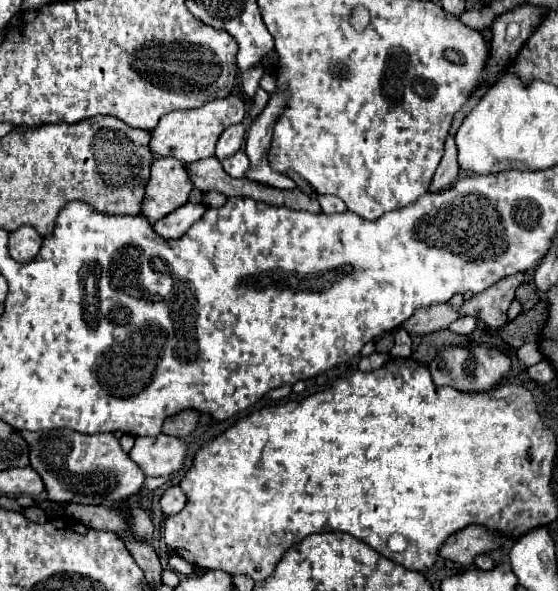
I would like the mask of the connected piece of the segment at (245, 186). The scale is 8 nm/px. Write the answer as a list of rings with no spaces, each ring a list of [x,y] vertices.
[[[211,156],[211,158],[203,158],[203,160],[197,160],[193,164],[187,164],[187,170],[189,170],[189,176],[191,176],[191,182],[195,188],[199,188],[201,192],[221,192],[225,194],[227,198],[233,198],[233,196],[245,196],[245,198],[253,198],[253,200],[259,200],[259,202],[265,202],[265,204],[275,204],[275,206],[289,206],[289,208],[297,208],[297,210],[307,210],[307,212],[319,212],[319,202],[315,198],[307,198],[305,194],[297,192],[297,190],[277,190],[277,188],[271,188],[271,186],[265,186],[265,184],[257,184],[253,180],[237,180],[237,178],[229,178],[229,174],[225,174],[221,162]]]

